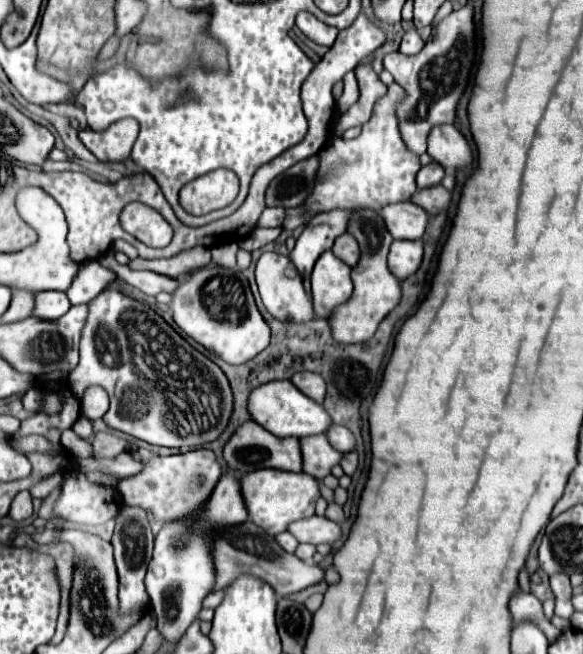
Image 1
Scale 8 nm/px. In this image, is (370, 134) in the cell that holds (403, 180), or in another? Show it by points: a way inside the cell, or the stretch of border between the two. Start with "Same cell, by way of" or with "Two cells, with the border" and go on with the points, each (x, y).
Same cell, by way of (399, 182)

